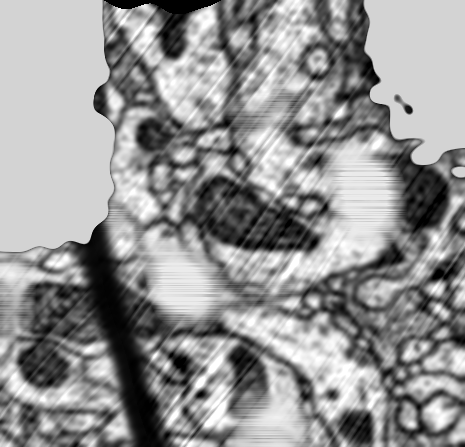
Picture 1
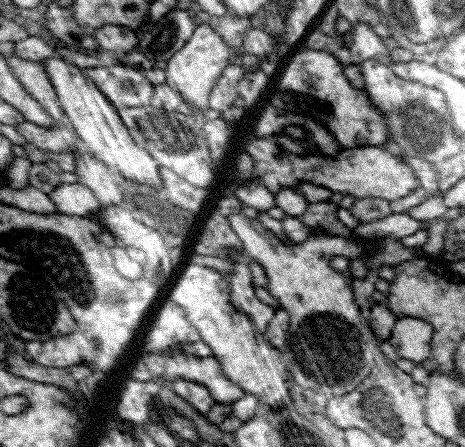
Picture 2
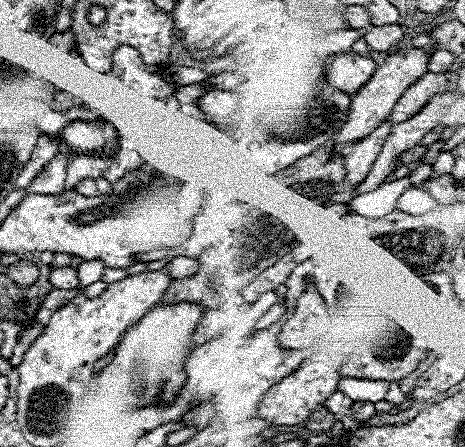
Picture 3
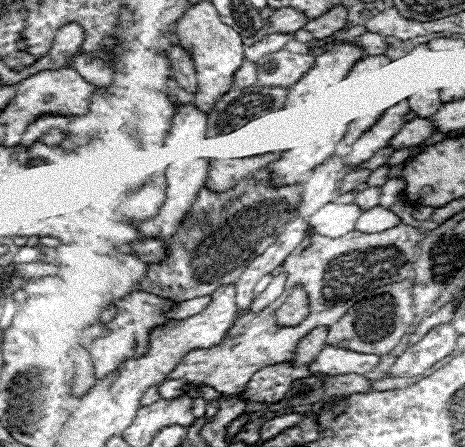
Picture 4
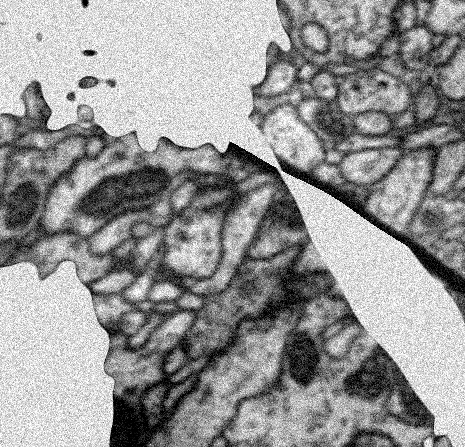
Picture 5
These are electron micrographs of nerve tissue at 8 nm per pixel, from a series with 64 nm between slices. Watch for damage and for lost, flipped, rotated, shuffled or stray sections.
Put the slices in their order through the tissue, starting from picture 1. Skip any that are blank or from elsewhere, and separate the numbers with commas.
1, 3, 4, 2, 5

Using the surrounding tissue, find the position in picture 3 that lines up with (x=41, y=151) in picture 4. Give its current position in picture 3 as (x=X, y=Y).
(x=79, y=207)

